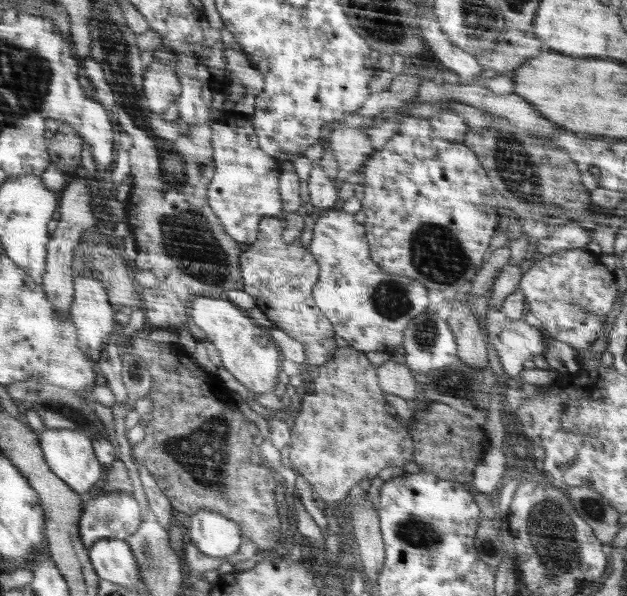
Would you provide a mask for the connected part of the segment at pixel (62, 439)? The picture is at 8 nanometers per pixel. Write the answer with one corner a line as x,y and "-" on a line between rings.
44,428
40,432
40,443
43,445
51,470
79,495
82,492
89,492
90,488
100,480
102,470
100,470
100,462
96,458
94,444
89,436
74,430

